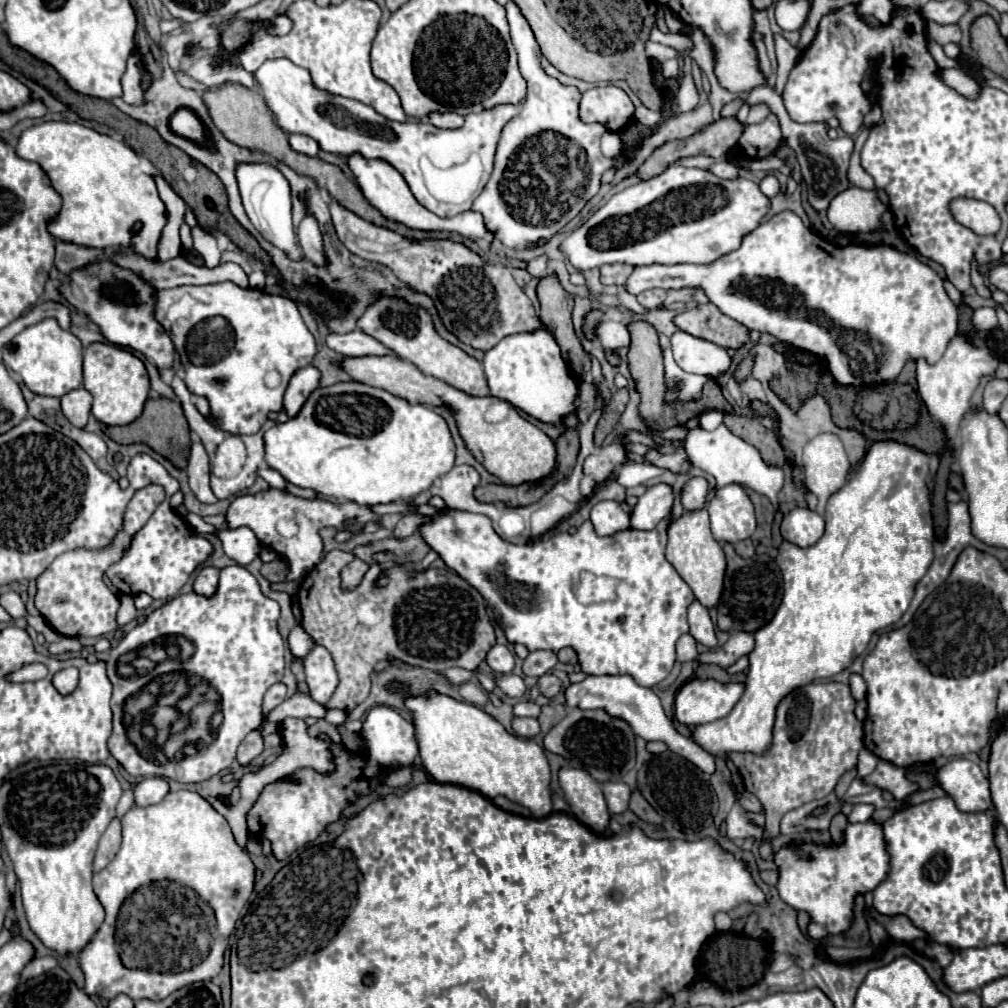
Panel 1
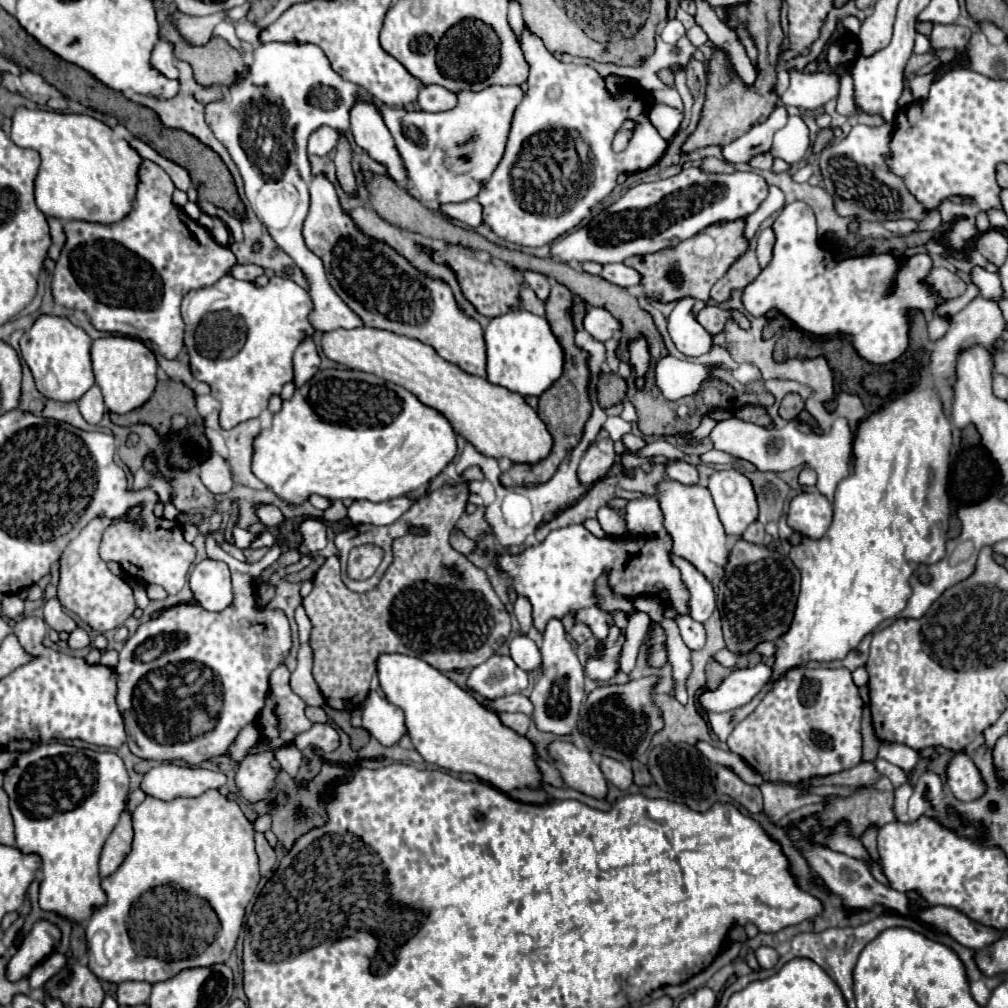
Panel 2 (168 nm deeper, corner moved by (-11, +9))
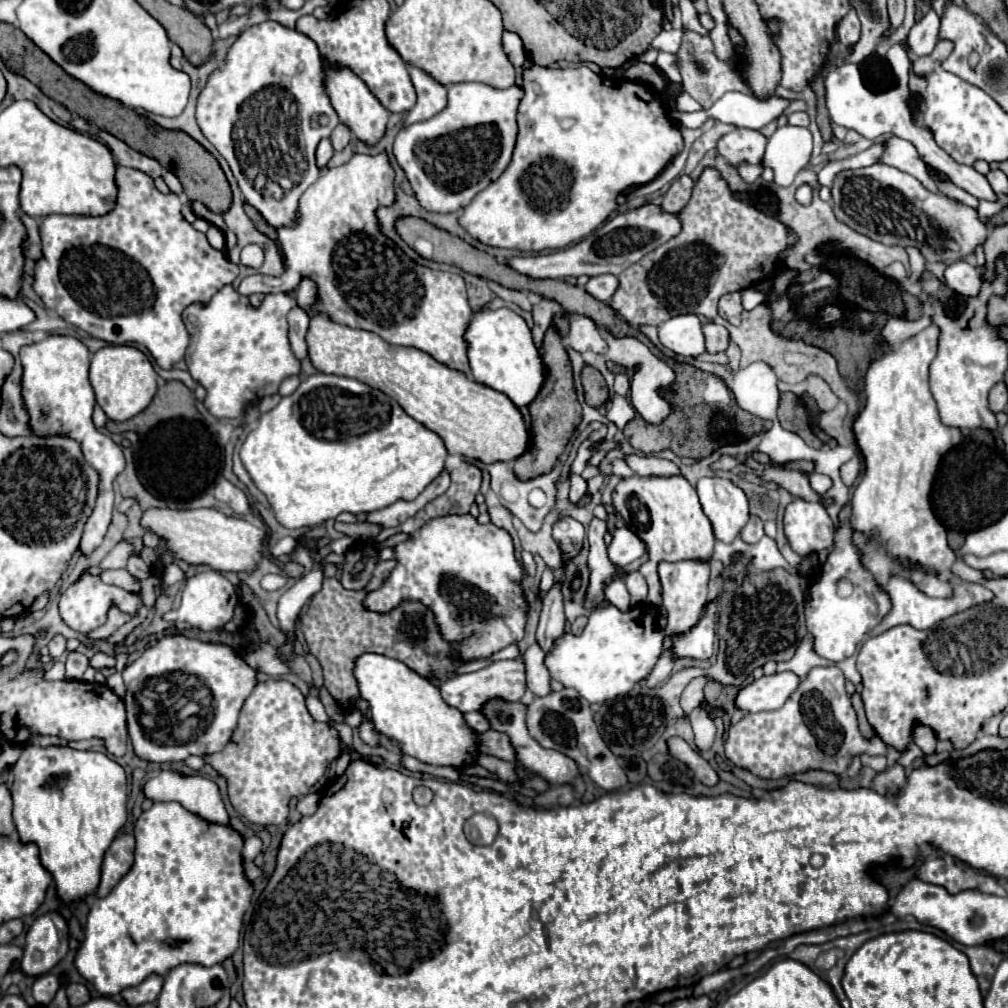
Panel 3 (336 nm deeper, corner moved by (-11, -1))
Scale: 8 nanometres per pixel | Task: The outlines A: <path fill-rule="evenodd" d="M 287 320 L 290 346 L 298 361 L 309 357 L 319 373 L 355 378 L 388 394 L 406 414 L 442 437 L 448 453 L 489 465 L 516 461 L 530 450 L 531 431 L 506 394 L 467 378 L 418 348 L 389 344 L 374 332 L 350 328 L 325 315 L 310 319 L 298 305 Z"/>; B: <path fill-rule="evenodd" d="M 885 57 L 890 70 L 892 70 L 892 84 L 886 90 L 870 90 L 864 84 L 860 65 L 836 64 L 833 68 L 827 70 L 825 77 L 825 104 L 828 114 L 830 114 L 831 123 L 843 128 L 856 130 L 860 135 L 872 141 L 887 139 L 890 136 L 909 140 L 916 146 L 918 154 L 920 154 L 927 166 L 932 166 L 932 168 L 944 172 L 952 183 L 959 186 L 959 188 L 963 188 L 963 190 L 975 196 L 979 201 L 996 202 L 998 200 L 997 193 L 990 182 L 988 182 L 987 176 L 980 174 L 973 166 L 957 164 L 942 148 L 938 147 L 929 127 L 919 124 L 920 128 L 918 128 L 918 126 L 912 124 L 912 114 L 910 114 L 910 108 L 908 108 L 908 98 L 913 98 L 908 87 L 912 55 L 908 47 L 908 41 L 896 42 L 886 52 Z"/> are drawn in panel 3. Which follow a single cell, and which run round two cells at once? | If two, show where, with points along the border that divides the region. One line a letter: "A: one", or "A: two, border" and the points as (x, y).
A: two, border (311, 319), (305, 334), (307, 354), (309, 356)
B: one

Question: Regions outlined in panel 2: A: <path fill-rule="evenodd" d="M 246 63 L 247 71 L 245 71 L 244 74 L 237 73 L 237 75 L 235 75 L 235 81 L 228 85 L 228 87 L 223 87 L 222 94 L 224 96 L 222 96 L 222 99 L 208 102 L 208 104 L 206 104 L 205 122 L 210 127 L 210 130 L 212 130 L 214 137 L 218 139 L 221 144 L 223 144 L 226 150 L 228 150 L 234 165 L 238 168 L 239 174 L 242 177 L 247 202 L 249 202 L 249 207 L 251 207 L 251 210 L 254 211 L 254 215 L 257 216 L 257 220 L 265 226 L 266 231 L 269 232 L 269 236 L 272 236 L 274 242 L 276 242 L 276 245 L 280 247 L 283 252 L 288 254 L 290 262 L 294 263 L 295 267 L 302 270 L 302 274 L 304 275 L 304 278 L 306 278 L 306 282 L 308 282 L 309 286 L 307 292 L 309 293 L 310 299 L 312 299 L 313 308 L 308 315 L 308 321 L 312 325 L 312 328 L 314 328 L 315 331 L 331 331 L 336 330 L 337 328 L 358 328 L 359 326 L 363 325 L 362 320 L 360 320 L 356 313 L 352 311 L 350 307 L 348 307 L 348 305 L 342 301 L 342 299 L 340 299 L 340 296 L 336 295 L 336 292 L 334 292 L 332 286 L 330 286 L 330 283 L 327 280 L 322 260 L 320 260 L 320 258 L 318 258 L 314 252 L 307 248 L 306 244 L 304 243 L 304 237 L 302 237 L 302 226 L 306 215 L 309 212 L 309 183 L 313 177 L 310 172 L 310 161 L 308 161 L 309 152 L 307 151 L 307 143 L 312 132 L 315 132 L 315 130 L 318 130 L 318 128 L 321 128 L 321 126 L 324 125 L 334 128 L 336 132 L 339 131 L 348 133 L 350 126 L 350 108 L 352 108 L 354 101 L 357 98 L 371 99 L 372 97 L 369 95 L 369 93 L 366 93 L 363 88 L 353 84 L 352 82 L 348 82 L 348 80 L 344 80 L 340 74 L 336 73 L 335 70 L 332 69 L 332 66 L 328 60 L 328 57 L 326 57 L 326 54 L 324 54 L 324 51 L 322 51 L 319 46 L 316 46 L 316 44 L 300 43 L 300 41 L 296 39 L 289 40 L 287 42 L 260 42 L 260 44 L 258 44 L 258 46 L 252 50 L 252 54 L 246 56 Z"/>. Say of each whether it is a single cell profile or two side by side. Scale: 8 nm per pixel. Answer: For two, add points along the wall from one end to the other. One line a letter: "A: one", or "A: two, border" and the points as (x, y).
A: one

